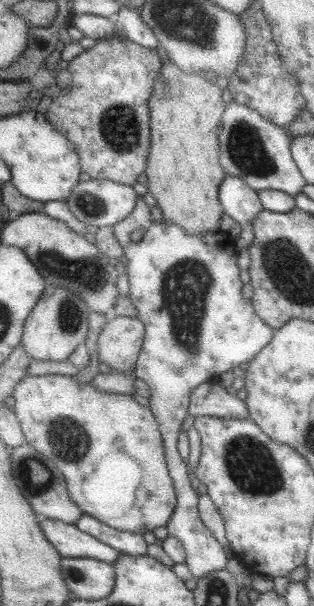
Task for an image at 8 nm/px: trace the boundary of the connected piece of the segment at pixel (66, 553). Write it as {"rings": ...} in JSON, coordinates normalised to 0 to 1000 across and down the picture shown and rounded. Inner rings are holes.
{"rings":[[[134,853],[124,870],[143,881],[150,893],[175,903],[197,919],[312,922],[360,932],[385,914],[293,883],[245,873],[239,865]]]}

